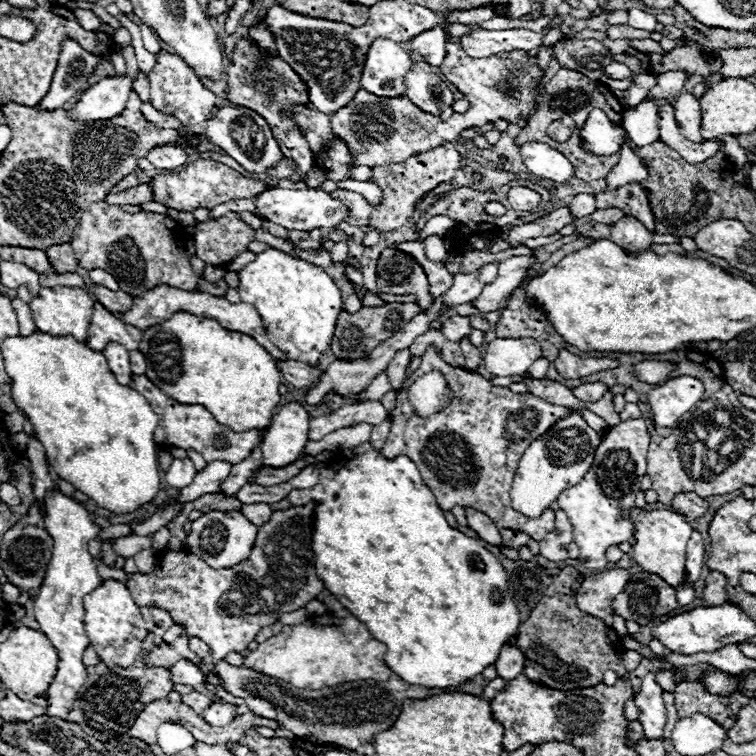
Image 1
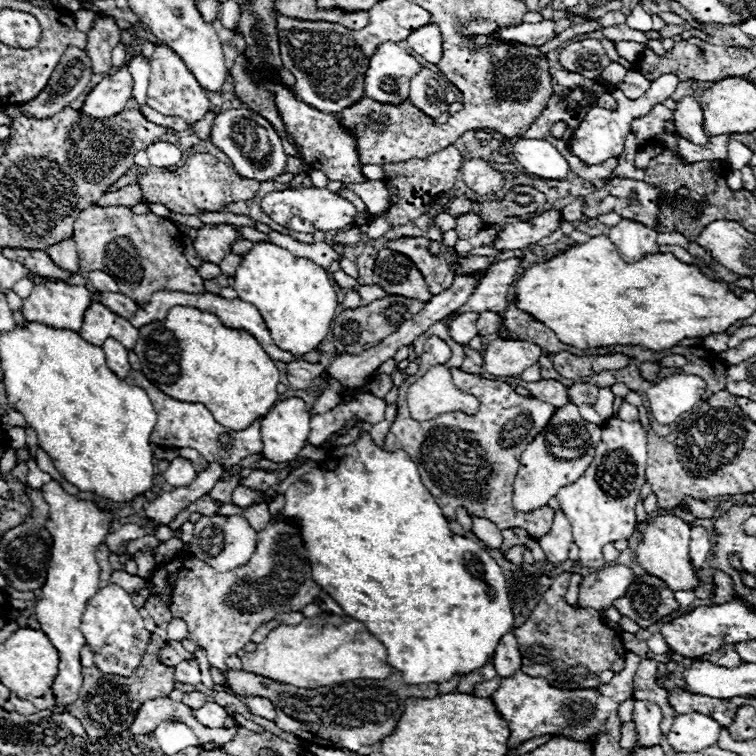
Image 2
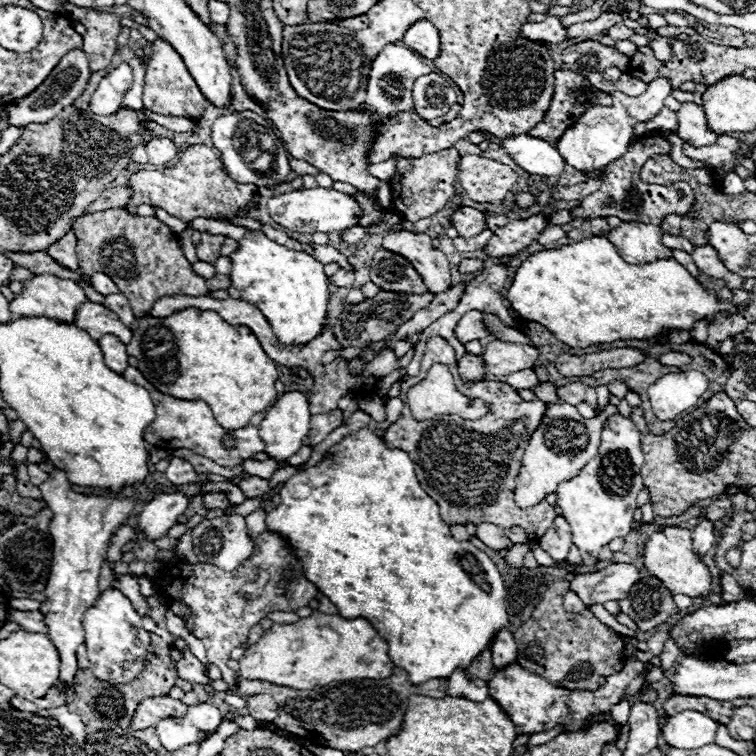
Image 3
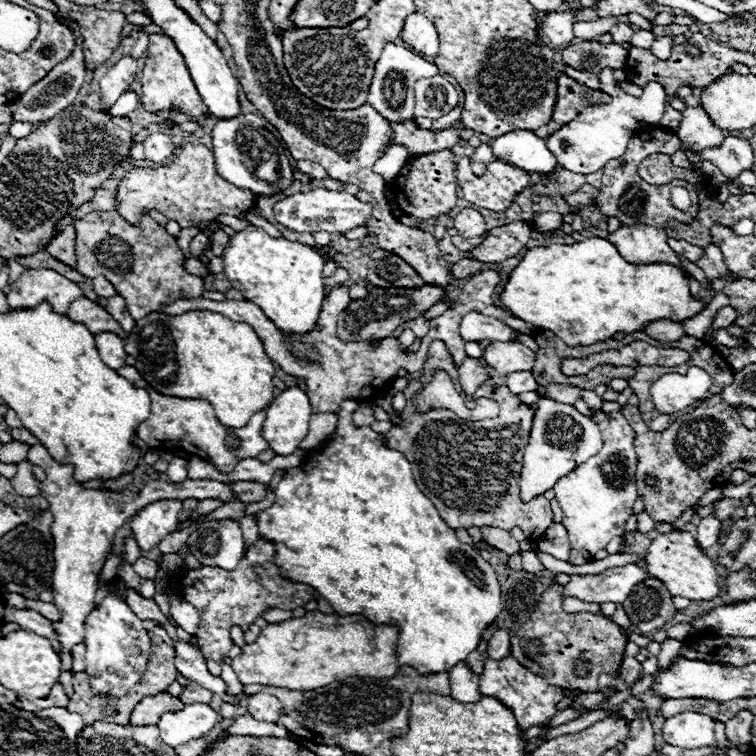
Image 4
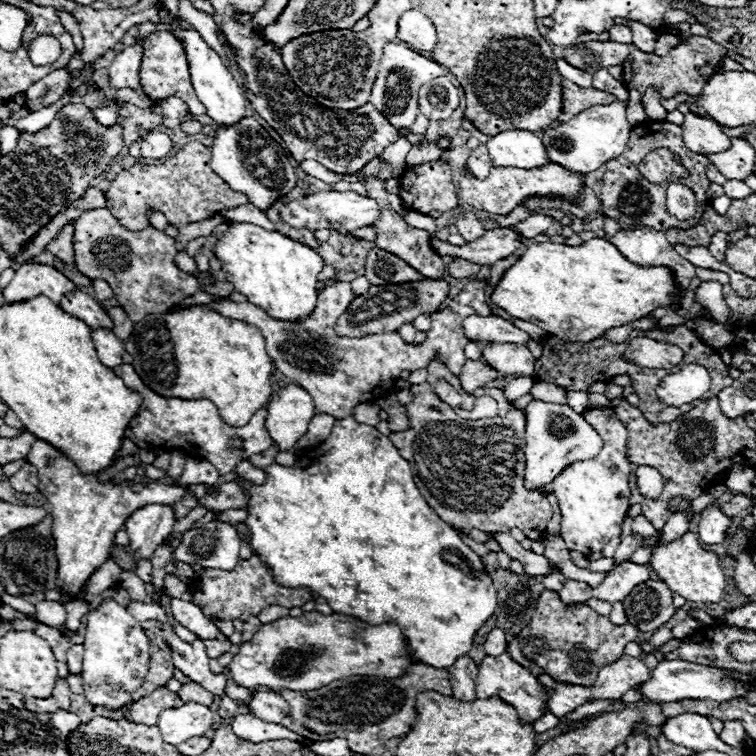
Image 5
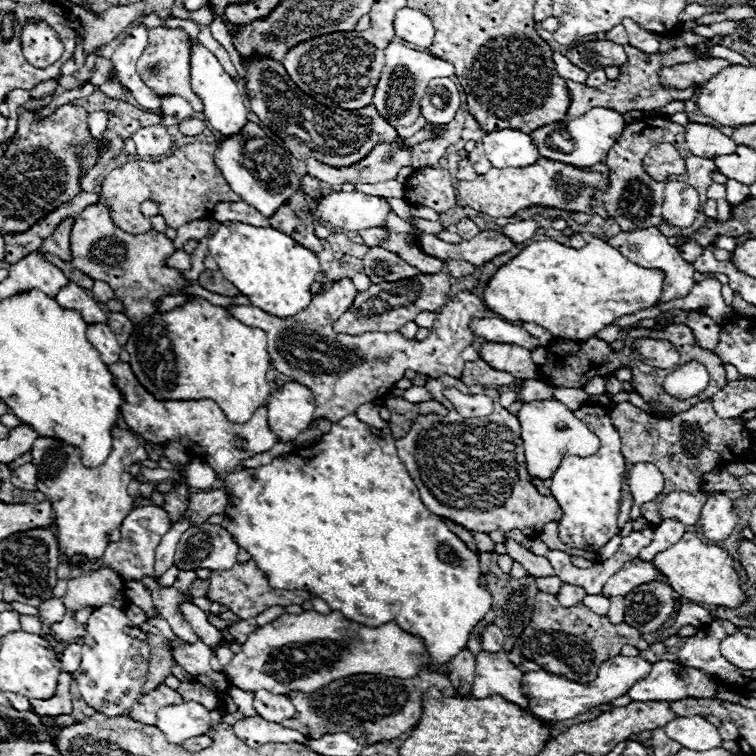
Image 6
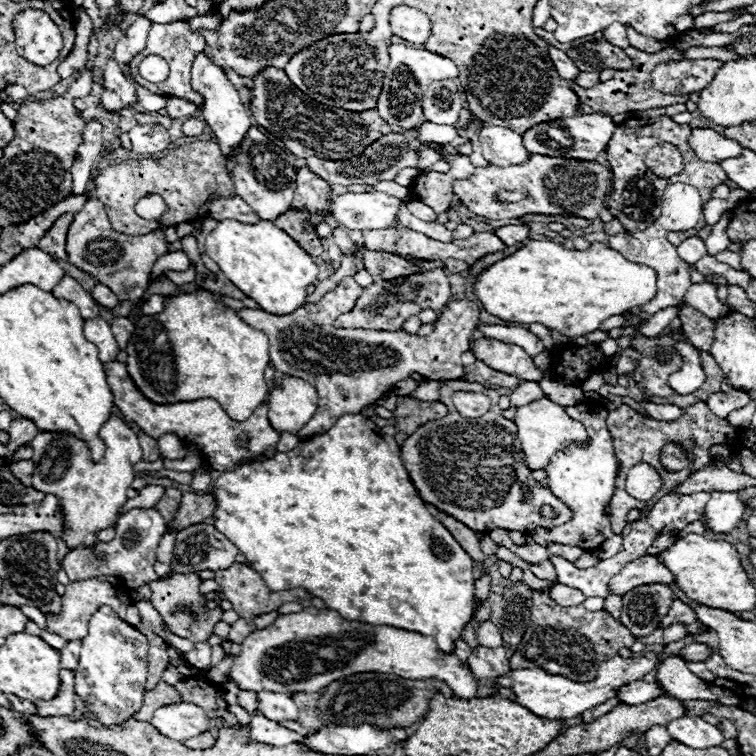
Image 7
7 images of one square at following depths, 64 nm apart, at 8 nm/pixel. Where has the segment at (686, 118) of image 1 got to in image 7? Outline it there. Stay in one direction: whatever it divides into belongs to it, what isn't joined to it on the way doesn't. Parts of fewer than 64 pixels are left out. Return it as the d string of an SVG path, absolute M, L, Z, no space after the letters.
M694 128L690 136L690 146L696 156L704 162L720 162L728 158L742 156L742 146L736 140L724 138L710 128Z

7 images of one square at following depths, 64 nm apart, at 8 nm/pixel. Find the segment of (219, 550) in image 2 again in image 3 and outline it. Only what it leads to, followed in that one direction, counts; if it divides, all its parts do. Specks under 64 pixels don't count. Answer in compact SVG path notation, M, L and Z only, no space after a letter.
M222 516L200 522L192 528L194 554L200 562L222 570L236 570L254 548L242 516Z

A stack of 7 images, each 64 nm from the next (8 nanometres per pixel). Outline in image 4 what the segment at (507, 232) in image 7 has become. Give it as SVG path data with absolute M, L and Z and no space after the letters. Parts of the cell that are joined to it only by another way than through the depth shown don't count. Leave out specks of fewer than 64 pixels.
M554 212L536 214L532 220L534 220L534 232L548 232L548 230L554 230L562 224L562 216L554 214Z

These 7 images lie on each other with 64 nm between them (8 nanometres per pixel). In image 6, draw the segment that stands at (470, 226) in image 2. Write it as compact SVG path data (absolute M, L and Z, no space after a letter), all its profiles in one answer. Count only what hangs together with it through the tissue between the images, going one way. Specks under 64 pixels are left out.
M460 220L458 222L458 236L462 238L462 240L470 240L470 238L474 238L476 236L476 232L480 232L480 228L472 222L472 220Z

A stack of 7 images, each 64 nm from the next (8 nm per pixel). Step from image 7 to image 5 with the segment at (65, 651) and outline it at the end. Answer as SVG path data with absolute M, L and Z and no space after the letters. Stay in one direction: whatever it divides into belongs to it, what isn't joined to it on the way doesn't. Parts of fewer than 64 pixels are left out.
M74 644L68 648L66 662L68 662L70 674L80 674L80 670L82 670L82 644Z

